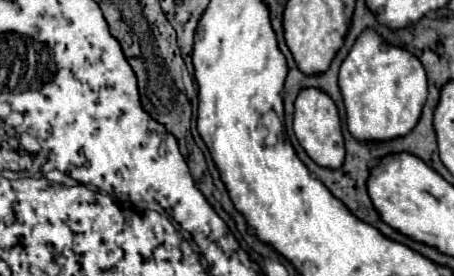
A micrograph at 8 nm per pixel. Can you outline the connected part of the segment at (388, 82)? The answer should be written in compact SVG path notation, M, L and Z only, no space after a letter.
M363 33L355 41L339 71L339 87L347 111L349 133L357 141L389 141L405 137L419 121L427 99L427 77L423 65L405 49L383 43L377 33Z

